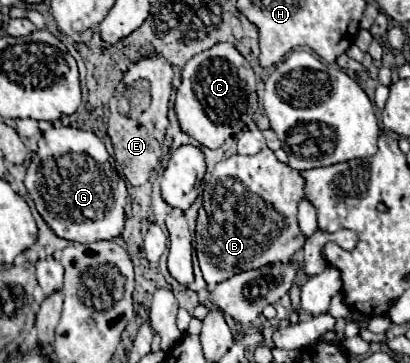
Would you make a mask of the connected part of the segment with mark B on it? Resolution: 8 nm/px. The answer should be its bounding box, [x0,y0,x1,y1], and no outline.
[196,147,304,289]

